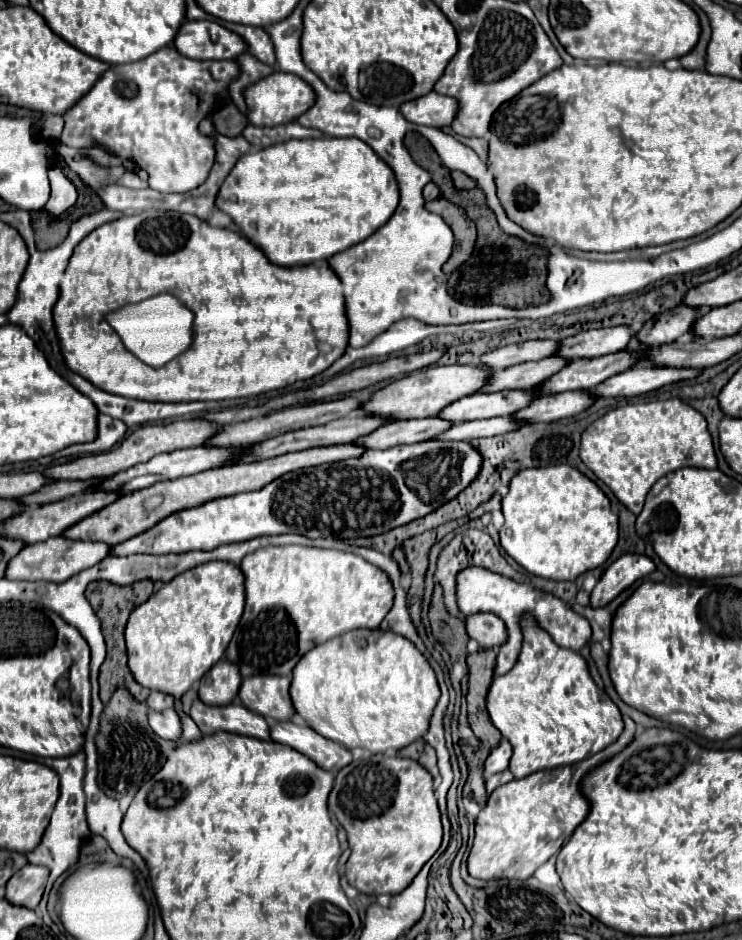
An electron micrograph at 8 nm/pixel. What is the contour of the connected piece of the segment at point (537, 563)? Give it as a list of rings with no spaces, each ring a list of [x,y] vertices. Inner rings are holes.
[[[547,466],[519,470],[503,498],[505,524],[499,530],[501,546],[525,570],[553,580],[575,580],[579,574],[601,566],[619,538],[619,520],[603,490],[573,466]]]

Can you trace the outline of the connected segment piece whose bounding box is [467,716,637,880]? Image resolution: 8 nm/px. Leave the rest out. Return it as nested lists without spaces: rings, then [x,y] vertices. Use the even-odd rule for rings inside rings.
[[[623,716],[623,720],[625,730],[621,738],[601,754],[595,754],[585,762],[571,766],[541,770],[521,780],[511,780],[493,790],[475,822],[475,842],[467,860],[467,868],[473,878],[525,880],[531,878],[541,864],[545,864],[553,854],[561,850],[565,840],[589,812],[589,802],[581,792],[583,776],[605,762],[605,758],[621,752],[635,736],[635,722],[629,716]]]

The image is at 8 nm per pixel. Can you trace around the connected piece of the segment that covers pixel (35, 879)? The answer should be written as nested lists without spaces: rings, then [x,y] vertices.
[[[33,864],[23,866],[17,874],[9,878],[5,898],[17,906],[35,910],[43,896],[47,876],[49,876],[49,870],[43,866],[33,866]]]

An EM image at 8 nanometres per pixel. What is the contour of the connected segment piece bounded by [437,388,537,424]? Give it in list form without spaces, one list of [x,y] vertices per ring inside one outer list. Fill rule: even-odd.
[[[531,388],[525,390],[503,390],[495,394],[473,394],[459,398],[457,402],[445,406],[437,416],[441,420],[459,424],[467,420],[485,420],[495,416],[509,416],[535,400],[535,392]]]

